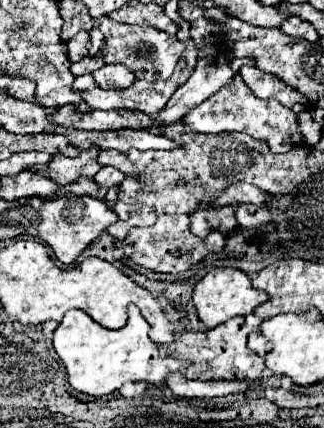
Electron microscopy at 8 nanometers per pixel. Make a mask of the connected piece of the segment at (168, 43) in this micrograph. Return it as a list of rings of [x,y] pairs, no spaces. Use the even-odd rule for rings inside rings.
[[[101,17],[101,19],[93,19],[91,25],[101,27],[101,31],[105,33],[105,47],[103,51],[99,51],[95,57],[87,56],[80,62],[71,65],[71,73],[77,76],[84,74],[92,74],[97,69],[101,69],[103,65],[109,63],[121,63],[127,65],[137,79],[145,79],[149,83],[159,81],[159,79],[169,79],[181,53],[183,53],[183,43],[175,37],[175,35],[167,35],[155,27],[141,27],[141,25],[119,25],[117,21],[111,21],[109,17]],[[147,47],[149,55],[141,55],[139,49]]]

